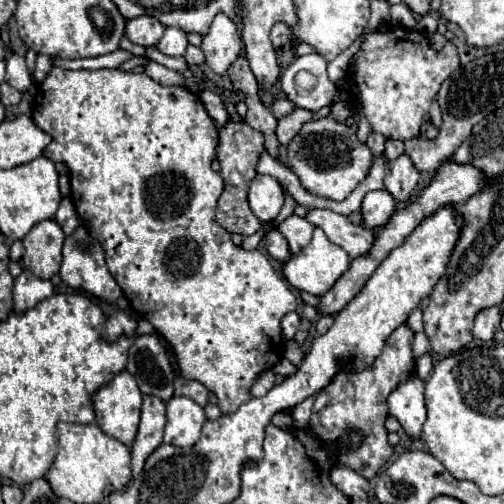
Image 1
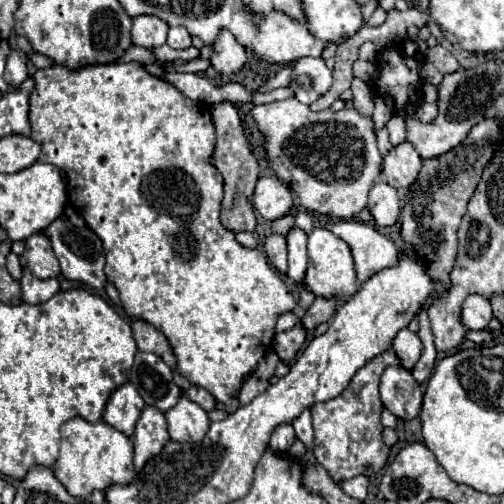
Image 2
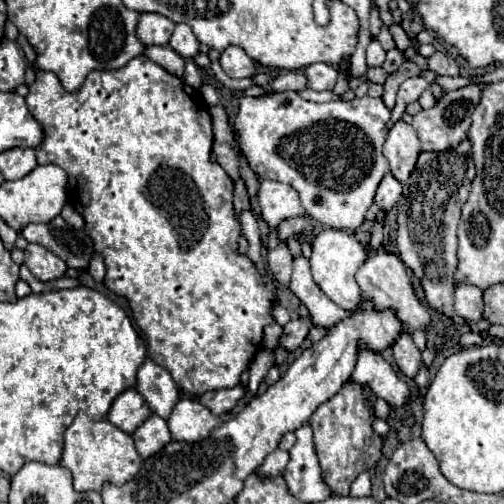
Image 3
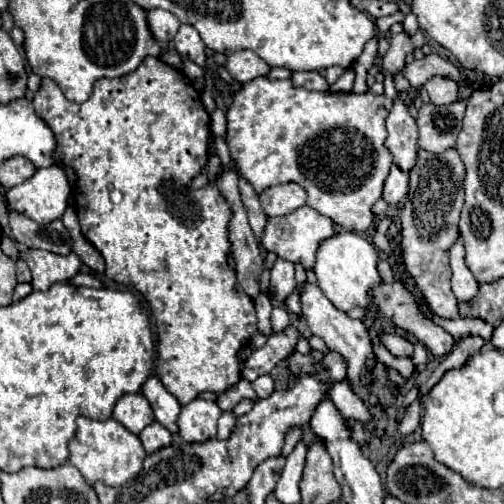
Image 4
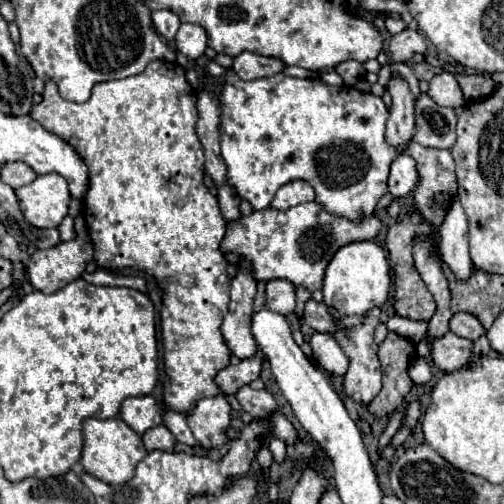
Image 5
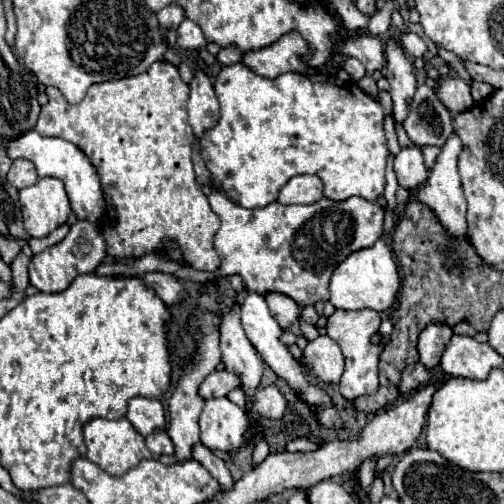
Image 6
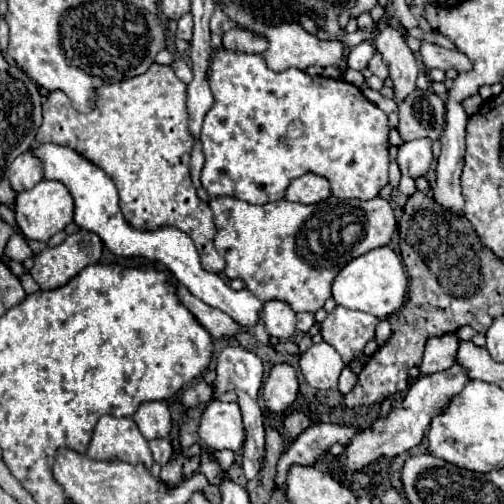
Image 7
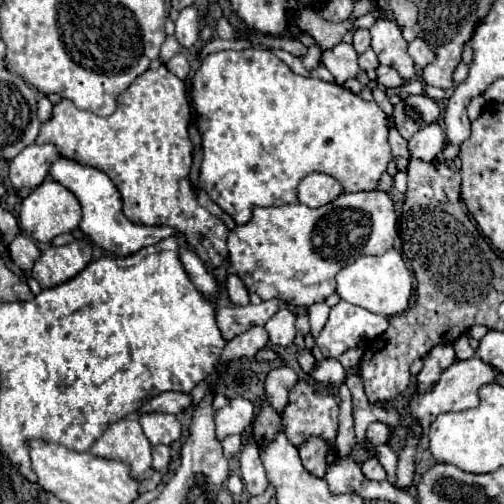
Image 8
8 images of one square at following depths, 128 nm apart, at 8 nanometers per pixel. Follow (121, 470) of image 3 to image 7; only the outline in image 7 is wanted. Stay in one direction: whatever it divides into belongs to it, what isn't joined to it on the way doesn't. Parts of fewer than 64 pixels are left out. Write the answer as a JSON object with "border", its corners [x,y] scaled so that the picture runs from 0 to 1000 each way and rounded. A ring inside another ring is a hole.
{"border":[[[202,825],[187,849],[175,905],[187,913],[242,913],[254,921],[302,925],[294,873],[278,861],[262,829]]]}

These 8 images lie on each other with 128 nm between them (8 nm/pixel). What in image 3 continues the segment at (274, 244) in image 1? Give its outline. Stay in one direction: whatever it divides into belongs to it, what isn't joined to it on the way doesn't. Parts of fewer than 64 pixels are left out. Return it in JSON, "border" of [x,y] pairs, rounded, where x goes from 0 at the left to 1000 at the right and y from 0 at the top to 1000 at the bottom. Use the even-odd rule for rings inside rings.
{"border":[[[552,484],[544,496],[532,496],[532,532],[552,563],[560,563],[560,567],[575,563],[579,508],[575,508],[567,484]]]}

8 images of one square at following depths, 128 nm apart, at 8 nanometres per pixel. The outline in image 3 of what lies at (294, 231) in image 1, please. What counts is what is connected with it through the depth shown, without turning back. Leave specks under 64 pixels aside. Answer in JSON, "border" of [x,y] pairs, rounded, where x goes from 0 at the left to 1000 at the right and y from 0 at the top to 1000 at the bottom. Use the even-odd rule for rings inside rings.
{"border":[[[595,508],[595,512],[583,516],[583,540],[579,540],[575,575],[611,611],[623,647],[639,647],[639,651],[655,655],[675,635],[683,635],[683,631],[694,627],[694,619],[687,619],[675,607],[667,607],[631,571],[631,563],[619,556],[619,544],[615,544],[615,520],[603,508]]]}

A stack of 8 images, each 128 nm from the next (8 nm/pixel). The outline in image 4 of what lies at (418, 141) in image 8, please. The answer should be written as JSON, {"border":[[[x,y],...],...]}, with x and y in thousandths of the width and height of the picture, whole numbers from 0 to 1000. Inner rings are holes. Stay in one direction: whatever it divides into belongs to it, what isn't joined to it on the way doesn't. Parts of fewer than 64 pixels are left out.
{"border":[[[778,325],[774,345],[770,345],[770,353],[766,353],[766,365],[762,365],[762,385],[758,385],[758,393],[762,393],[770,405],[786,405],[786,401],[794,401],[806,385],[810,385],[810,341],[802,341],[802,337],[794,337],[786,325]]]}

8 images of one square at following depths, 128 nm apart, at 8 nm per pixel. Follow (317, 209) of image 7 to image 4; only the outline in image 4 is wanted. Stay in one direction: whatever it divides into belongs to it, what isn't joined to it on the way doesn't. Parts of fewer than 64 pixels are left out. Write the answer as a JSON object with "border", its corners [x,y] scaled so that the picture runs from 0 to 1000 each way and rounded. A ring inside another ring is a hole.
{"border":[[[595,409],[591,417],[567,425],[567,429],[548,429],[548,433],[528,433],[528,448],[524,448],[524,468],[520,468],[520,492],[528,500],[544,500],[552,512],[571,516],[579,524],[595,520],[603,528],[603,536],[623,532],[623,516],[627,516],[627,500],[639,476],[651,476],[651,468],[667,464],[667,444],[631,425],[623,413],[615,409]]]}

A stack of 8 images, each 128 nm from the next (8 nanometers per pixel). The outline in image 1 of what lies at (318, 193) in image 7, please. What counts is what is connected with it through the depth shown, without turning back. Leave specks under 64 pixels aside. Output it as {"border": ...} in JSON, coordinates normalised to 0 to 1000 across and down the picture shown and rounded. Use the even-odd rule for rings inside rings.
{"border":[[[512,345],[496,365],[492,401],[516,440],[540,440],[563,409],[563,377],[540,349]]]}

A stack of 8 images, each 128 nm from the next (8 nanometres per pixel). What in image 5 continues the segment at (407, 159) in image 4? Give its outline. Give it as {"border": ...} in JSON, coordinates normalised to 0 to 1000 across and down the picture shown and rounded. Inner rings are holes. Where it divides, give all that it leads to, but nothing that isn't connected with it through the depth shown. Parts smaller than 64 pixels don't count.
{"border":[[[778,151],[766,179],[778,190],[774,234],[766,246],[766,282],[802,298],[821,270],[821,187],[798,151]]]}

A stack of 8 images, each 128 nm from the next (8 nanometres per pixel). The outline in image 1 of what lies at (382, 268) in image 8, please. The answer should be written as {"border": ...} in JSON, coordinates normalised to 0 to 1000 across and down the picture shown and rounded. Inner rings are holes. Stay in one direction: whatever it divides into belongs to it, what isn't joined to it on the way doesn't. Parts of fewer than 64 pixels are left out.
{"border":[[[623,452],[623,468],[615,476],[615,484],[587,508],[575,508],[575,516],[563,524],[563,548],[567,556],[587,571],[587,575],[603,575],[603,579],[615,579],[623,587],[639,587],[647,583],[663,560],[690,536],[694,528],[694,508],[671,488],[671,484],[659,484],[643,456],[639,452]]]}

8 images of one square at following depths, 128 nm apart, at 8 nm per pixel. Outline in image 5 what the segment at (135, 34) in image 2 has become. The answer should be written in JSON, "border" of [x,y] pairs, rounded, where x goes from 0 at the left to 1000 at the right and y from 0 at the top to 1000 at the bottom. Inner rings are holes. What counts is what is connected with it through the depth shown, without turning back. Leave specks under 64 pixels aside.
{"border":[[[337,20],[302,24],[302,44],[306,44],[313,67],[321,67],[329,79],[341,79],[357,56],[357,36]]]}

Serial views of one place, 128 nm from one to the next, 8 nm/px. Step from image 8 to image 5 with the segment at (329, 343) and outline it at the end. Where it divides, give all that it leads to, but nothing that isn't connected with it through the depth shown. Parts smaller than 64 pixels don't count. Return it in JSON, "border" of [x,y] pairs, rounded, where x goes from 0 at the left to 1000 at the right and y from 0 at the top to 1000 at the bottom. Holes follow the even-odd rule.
{"border":[[[738,611],[722,623],[718,643],[698,647],[698,651],[679,651],[671,659],[663,659],[663,671],[671,675],[675,690],[687,698],[694,726],[690,738],[683,742],[683,778],[702,794],[702,798],[718,798],[730,802],[758,770],[754,762],[754,718],[750,718],[750,683],[742,679],[742,651],[754,643],[754,611]]]}

